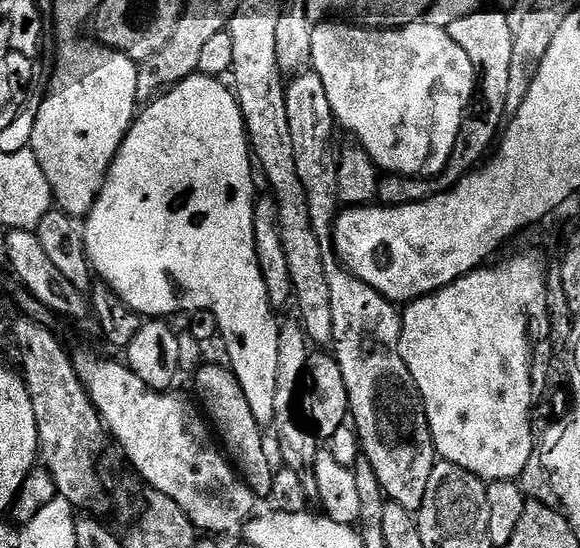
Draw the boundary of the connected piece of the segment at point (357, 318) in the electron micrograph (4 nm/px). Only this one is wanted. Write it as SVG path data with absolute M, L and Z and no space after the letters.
M304 71L292 76L285 88L285 111L289 111L297 175L301 175L309 199L309 219L321 243L321 255L327 268L333 307L333 356L345 379L349 417L359 435L362 456L373 467L386 500L415 515L425 499L437 454L419 389L409 367L405 367L405 359L401 359L399 340L403 334L403 319L392 302L344 269L335 255L335 218L341 212L337 191L339 158L335 149L337 122L333 107L329 107L329 95L325 95L325 83L321 83L313 71Z

